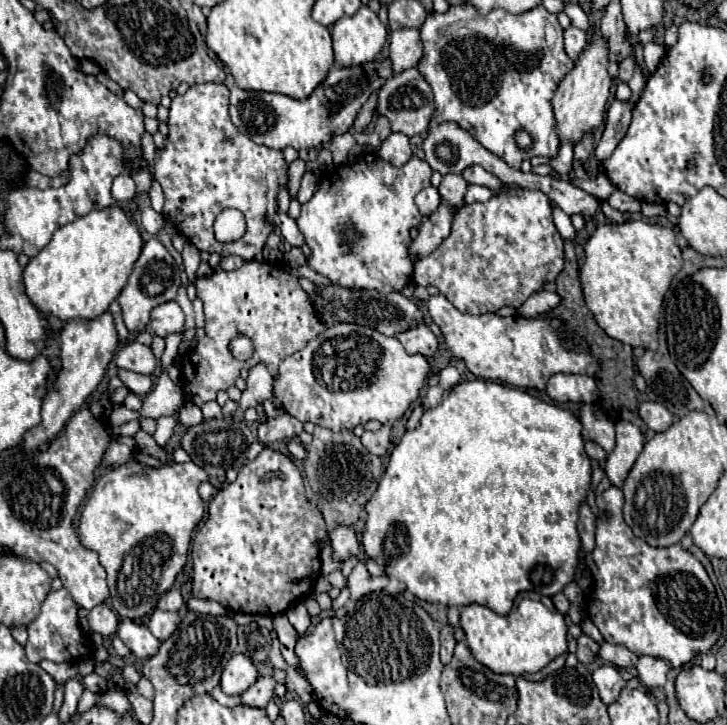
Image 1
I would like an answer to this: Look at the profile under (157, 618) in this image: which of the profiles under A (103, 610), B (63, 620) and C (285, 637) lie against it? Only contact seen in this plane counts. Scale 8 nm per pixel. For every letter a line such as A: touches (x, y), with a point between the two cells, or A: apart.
A: apart
B: apart
C: apart

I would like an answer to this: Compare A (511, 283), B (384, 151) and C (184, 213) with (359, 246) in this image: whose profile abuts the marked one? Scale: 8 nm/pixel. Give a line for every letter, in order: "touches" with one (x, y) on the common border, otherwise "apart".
A: touches (411, 274)
B: touches (389, 161)
C: touches (300, 231)

